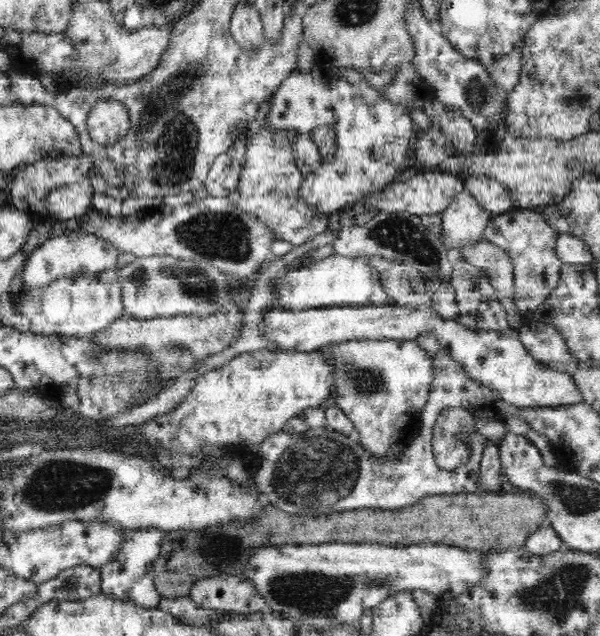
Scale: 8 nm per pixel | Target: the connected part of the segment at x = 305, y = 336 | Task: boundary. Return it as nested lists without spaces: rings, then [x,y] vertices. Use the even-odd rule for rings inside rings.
[[[271,305],[264,312],[260,329],[268,341],[284,351],[308,353],[330,344],[350,340],[412,340],[432,334],[438,347],[445,350],[472,380],[493,390],[504,402],[515,407],[561,407],[583,401],[573,375],[558,372],[530,356],[519,338],[519,329],[510,326],[500,332],[477,332],[456,319],[444,319],[430,306],[413,309],[398,305],[366,305],[365,307],[328,307],[300,312]]]

